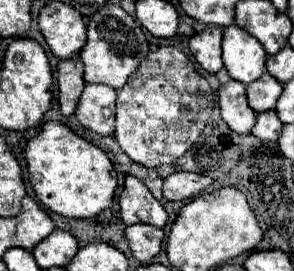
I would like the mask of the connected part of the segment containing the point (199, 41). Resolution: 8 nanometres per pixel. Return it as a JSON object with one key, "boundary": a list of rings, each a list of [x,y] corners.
{"boundary":[[[208,26],[204,32],[194,34],[188,44],[196,62],[212,74],[216,74],[222,68],[220,42],[222,42],[222,30],[216,26]]]}

